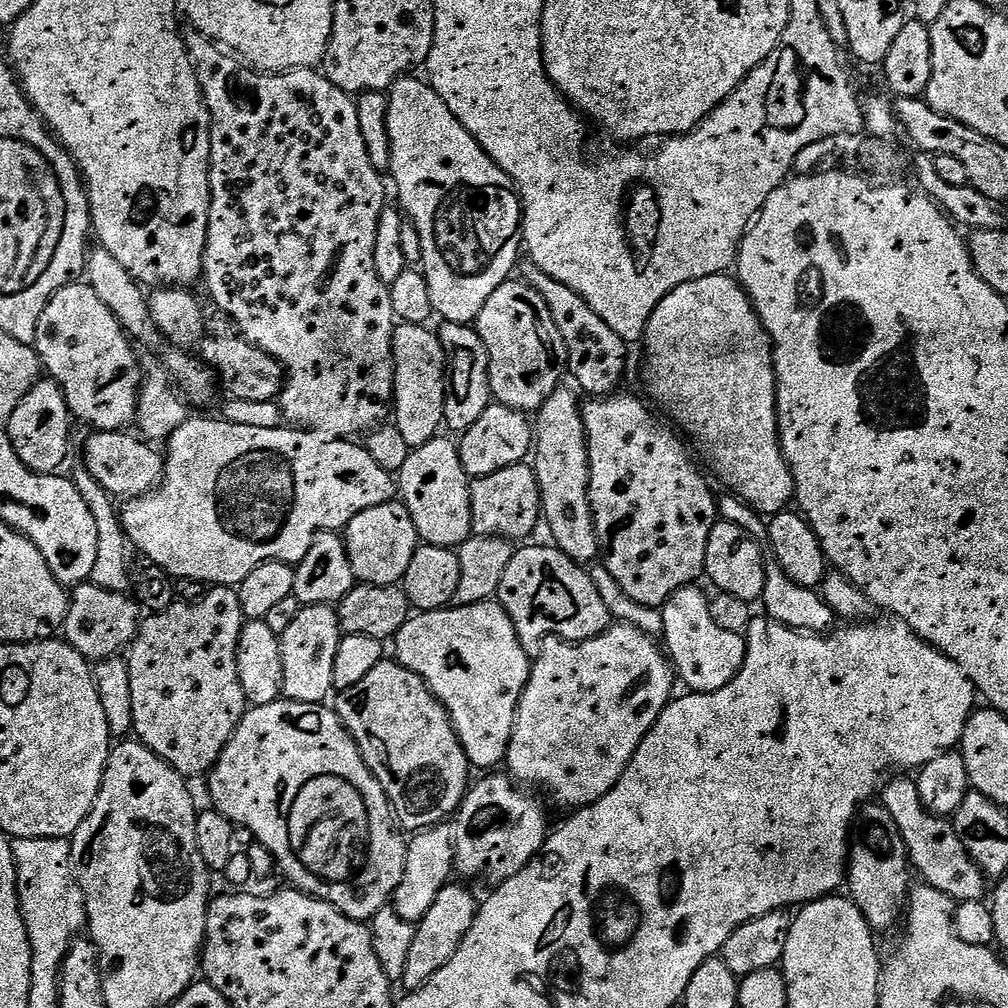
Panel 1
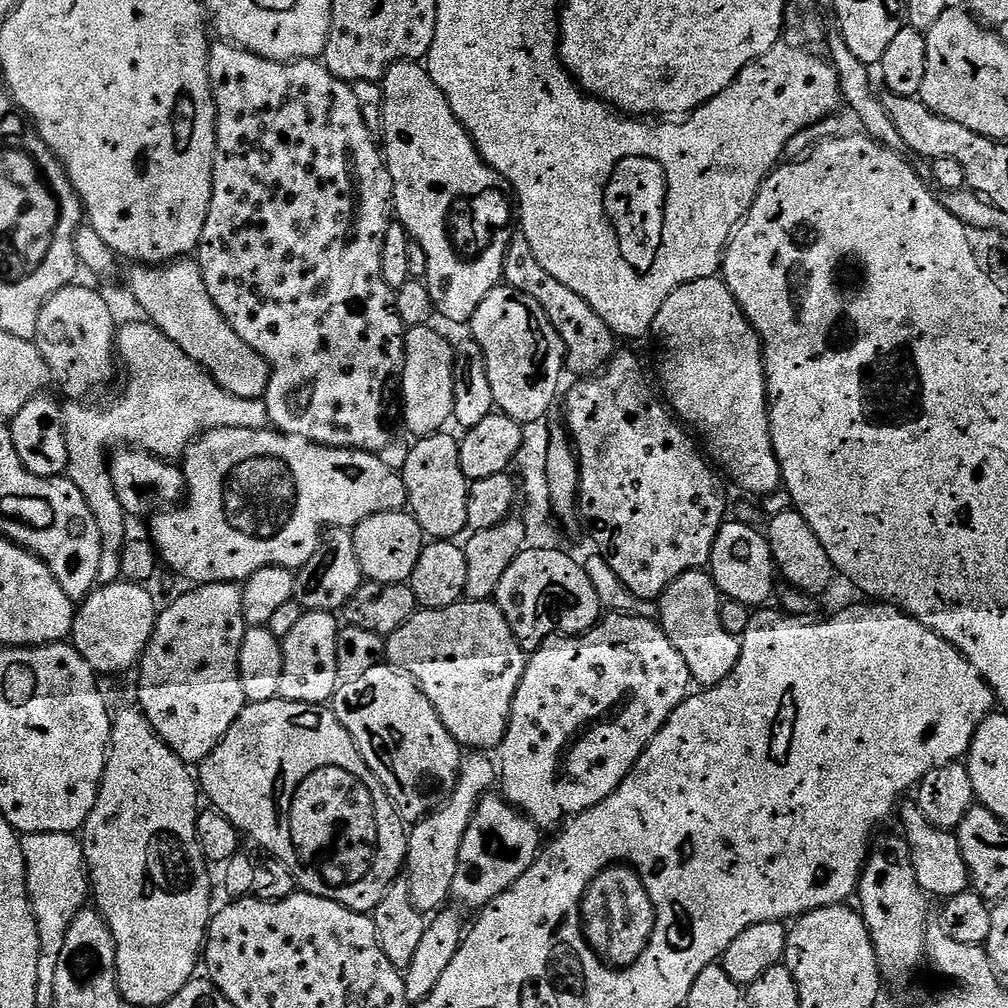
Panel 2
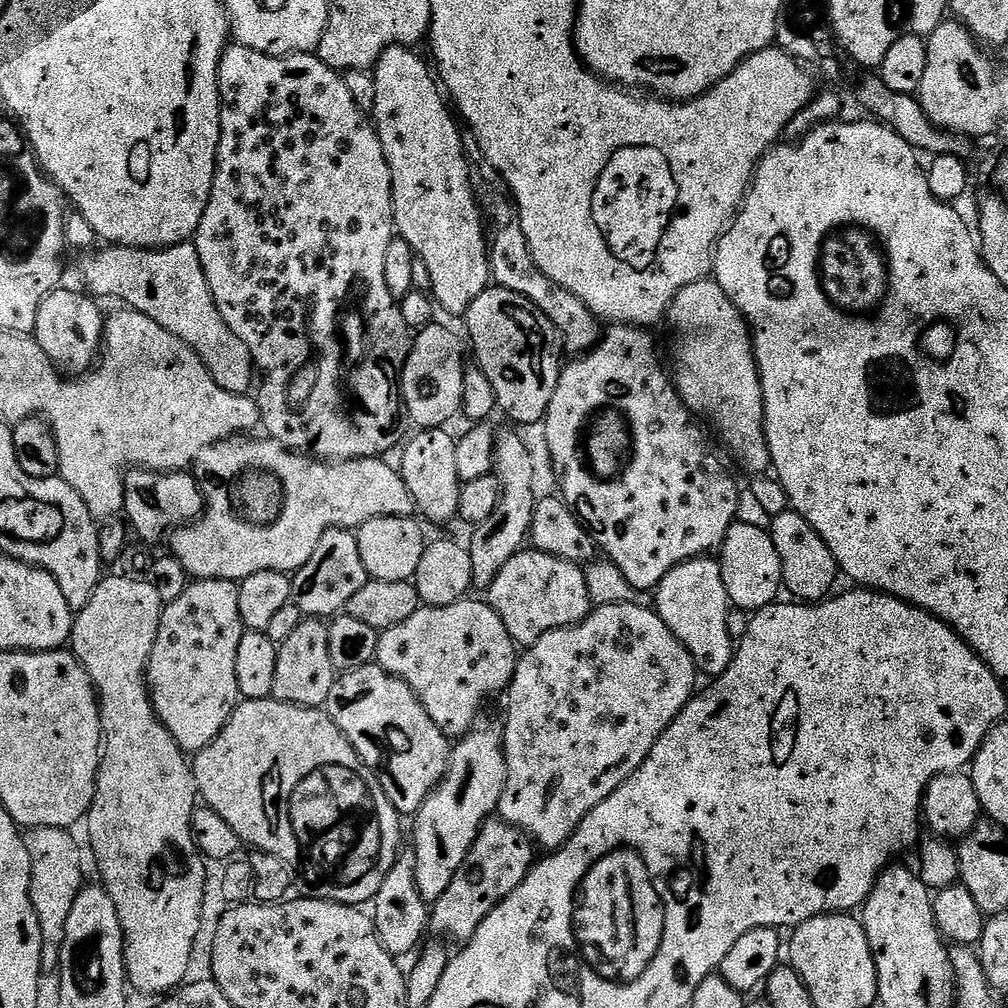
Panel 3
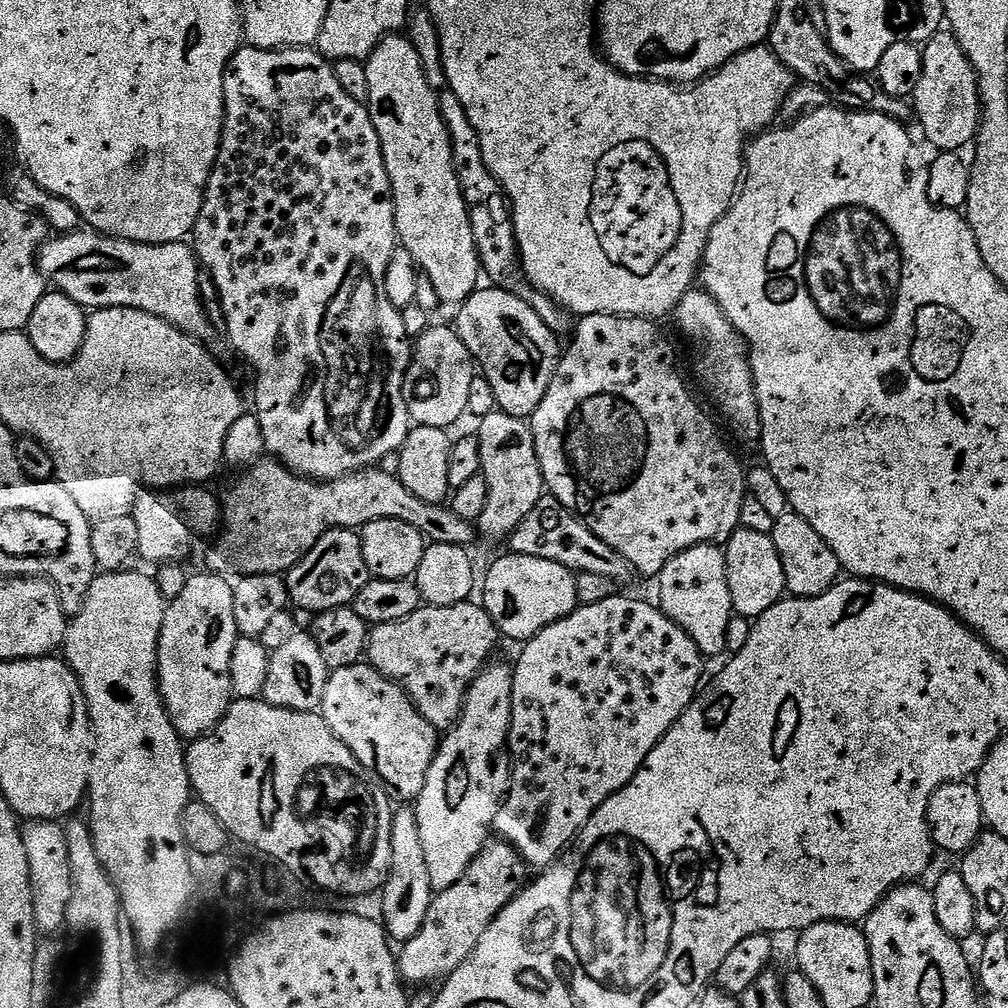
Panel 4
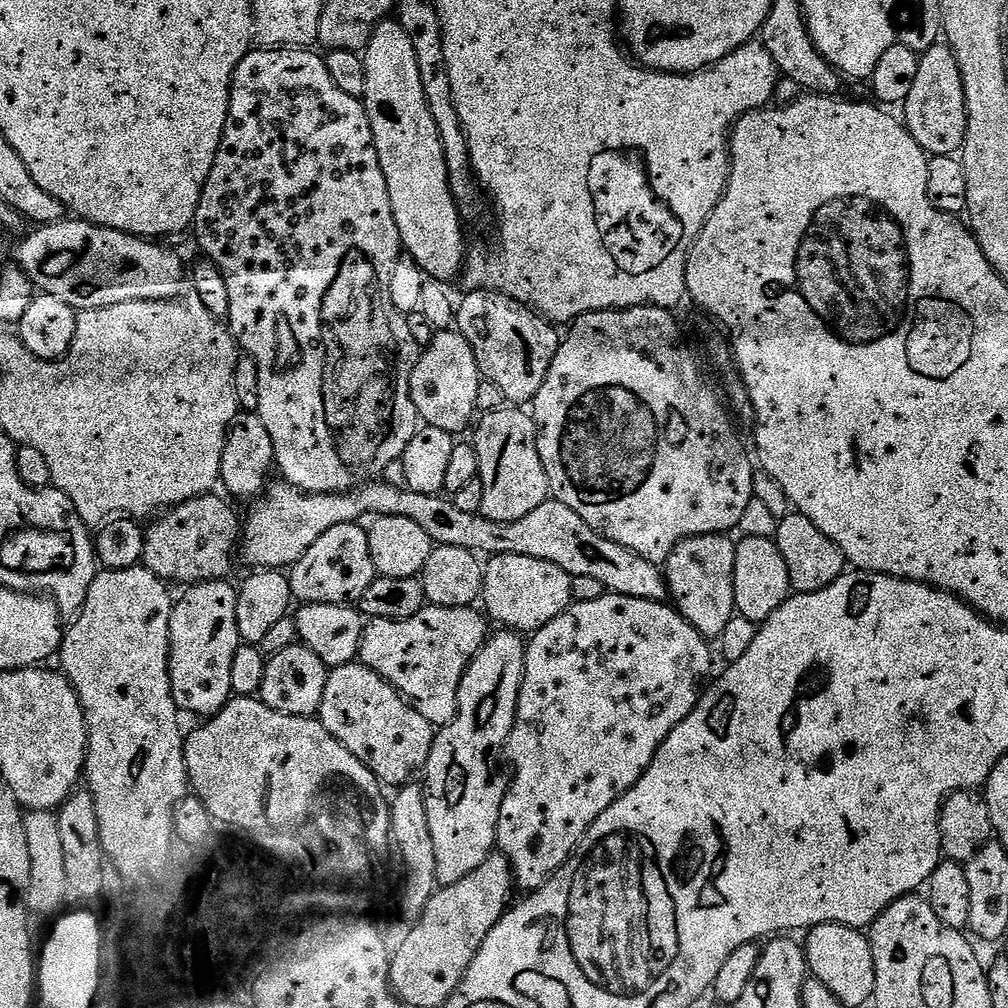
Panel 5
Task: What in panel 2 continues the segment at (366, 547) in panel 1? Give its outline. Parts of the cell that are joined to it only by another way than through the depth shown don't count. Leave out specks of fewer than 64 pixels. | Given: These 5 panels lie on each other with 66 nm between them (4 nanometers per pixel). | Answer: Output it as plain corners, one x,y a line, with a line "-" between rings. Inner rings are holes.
408,510
374,514
356,525
352,537
360,568
369,581
377,584
403,584
411,581
412,571
414,566
418,566
418,558
426,543
420,523

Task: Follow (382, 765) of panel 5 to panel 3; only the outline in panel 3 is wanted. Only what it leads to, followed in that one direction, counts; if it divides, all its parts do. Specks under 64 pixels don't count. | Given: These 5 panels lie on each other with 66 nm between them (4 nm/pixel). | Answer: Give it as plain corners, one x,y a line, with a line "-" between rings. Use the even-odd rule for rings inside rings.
373,662
365,668
345,672
337,679
328,695
326,711
338,730
342,730
344,737
352,743
364,765
376,775
386,798
390,798
401,817
415,817
428,796
443,782
452,748
449,737
438,730
438,726
434,726
430,714
426,714
412,687

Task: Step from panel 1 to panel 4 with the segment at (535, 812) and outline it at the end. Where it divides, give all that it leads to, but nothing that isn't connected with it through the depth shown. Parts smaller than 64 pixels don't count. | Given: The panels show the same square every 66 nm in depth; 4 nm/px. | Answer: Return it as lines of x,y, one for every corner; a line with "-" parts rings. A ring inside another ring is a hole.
499,838
489,839
484,849
476,855
474,862
466,866
466,874
450,886
450,890
435,893
426,910
426,922
422,930
407,940
398,952
398,967
401,977
409,985
432,986
448,979
470,954
474,946
486,934
490,922
502,911
526,883
526,865
512,844

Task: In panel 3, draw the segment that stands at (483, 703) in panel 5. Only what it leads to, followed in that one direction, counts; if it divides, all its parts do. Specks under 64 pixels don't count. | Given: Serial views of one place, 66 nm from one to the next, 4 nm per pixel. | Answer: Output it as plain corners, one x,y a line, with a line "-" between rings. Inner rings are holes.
477,723
476,727
457,743
460,745
452,748
452,756
448,760
448,769
443,782
428,796
414,820
416,825
412,828
413,845
411,844
411,847
416,854
416,885
418,894
422,894
422,898
429,906
435,904
438,898
442,898
442,894
446,894
446,890
450,887
450,882
454,882
454,874
458,874
470,846
474,846
480,833
480,827
500,807
500,799
504,793
508,773
504,757
504,733
499,723
484,723

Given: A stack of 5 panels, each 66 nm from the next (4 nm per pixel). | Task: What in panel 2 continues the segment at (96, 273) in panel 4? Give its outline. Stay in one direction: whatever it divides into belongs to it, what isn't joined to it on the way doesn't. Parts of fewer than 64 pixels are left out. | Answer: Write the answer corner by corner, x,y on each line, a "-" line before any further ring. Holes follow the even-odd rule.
181,258
161,263
159,266
129,268
132,269
128,272
128,288
132,291
137,306
148,315
145,317
155,324
158,330
162,330
162,334
166,334
166,338
170,338
170,342
174,342
174,346
178,346
178,350
185,352
195,364
200,365
215,384
222,386
222,390
238,398
263,400
264,395
268,393
268,380
272,377
268,361
263,360
250,346
246,346
246,342
242,342
242,338
238,338
238,334
234,334
234,330
225,322
224,315
220,313
218,306
214,306
206,290
202,270
195,259

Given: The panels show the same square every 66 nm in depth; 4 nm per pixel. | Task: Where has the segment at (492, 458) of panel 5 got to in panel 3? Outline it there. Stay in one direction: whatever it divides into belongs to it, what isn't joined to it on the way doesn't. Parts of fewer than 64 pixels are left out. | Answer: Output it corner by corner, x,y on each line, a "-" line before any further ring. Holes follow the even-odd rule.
500,432
496,446
494,475
500,484
500,502
494,514
481,524
475,525
472,544
467,545
470,554
472,587
486,590
502,574
502,566
510,562
529,543
532,519
536,516
536,460
528,444
516,432

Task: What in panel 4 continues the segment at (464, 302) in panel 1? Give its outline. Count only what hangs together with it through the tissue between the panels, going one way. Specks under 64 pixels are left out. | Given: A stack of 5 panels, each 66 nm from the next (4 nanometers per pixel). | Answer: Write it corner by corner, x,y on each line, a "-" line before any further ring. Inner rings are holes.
407,35
385,36
366,61
366,79
370,81
368,113
378,130
378,142
382,146
382,158
386,162
386,174
392,183
392,201
396,207
396,234
399,243
414,254
421,273
434,282
438,298
445,305
459,306
476,291
482,280
479,252
471,229
469,206
464,201
458,174
454,170
452,139
446,130
446,122
440,117
440,98
437,89
426,82
422,70
422,58
409,42

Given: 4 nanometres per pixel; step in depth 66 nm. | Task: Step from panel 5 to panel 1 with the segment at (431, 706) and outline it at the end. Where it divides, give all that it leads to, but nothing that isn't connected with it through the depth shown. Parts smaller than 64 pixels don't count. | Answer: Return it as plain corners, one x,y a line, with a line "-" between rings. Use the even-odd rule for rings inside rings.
495,599
483,600
477,604
470,606
449,606
440,608
436,612
421,612
419,614
409,615
406,623
402,626
402,630
396,633
394,637
394,645
396,644
395,659
406,670
410,670
414,674
418,674
428,684
428,689
434,693
437,698
443,702
444,709
452,718
452,725
458,734
462,746
468,755
468,763
473,769
488,768
484,770
492,770
495,764
503,765
505,763
508,747
510,746
510,738
514,730
514,722
516,721
516,711
520,705
522,694
526,690
526,682
532,673
532,660
528,652
522,646
522,642
518,638
518,634
514,628
514,622
510,618
510,614
506,614
506,610

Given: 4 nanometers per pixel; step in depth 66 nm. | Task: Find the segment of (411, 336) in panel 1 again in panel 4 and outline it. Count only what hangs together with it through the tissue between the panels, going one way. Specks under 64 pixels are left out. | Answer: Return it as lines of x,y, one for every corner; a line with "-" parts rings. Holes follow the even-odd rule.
430,326
414,344
412,361
404,379
404,405
417,425
451,429
451,424
466,416
470,390
476,379
478,365
455,327

